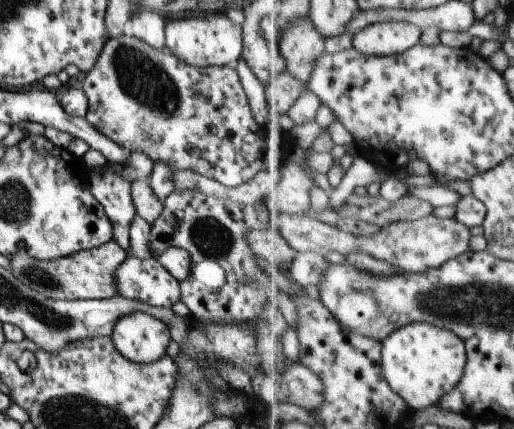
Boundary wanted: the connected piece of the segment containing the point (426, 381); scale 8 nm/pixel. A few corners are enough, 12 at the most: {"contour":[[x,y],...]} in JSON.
{"contour":[[409,323],[384,342],[389,385],[415,412],[464,378],[467,344]]}

